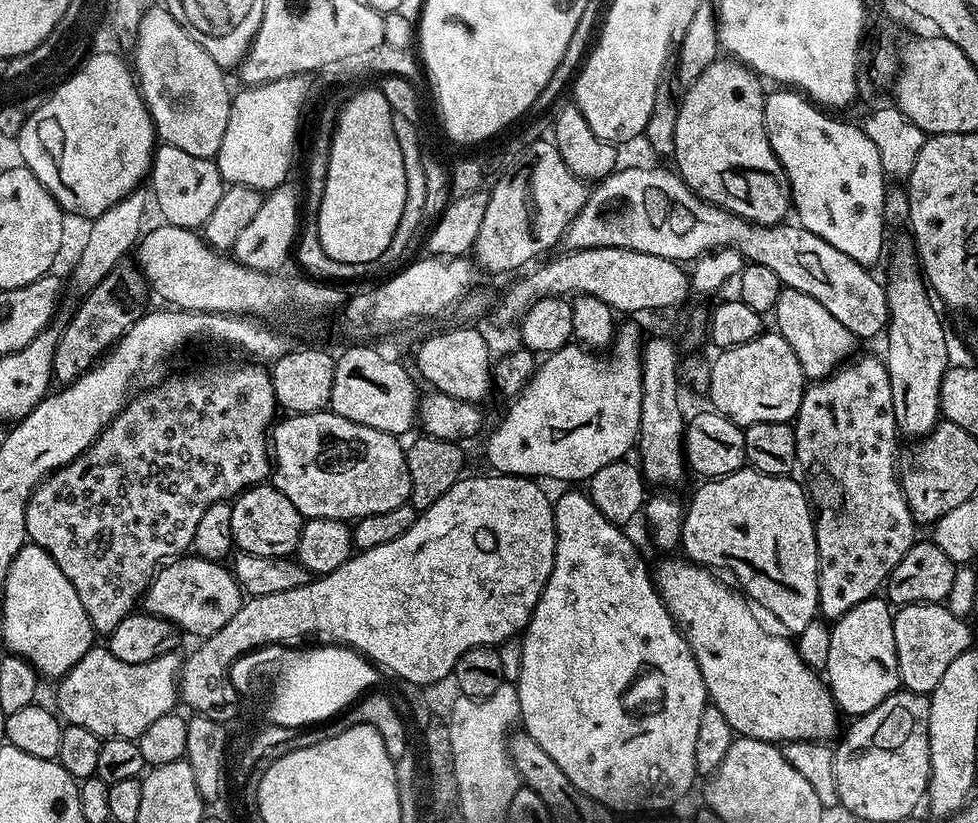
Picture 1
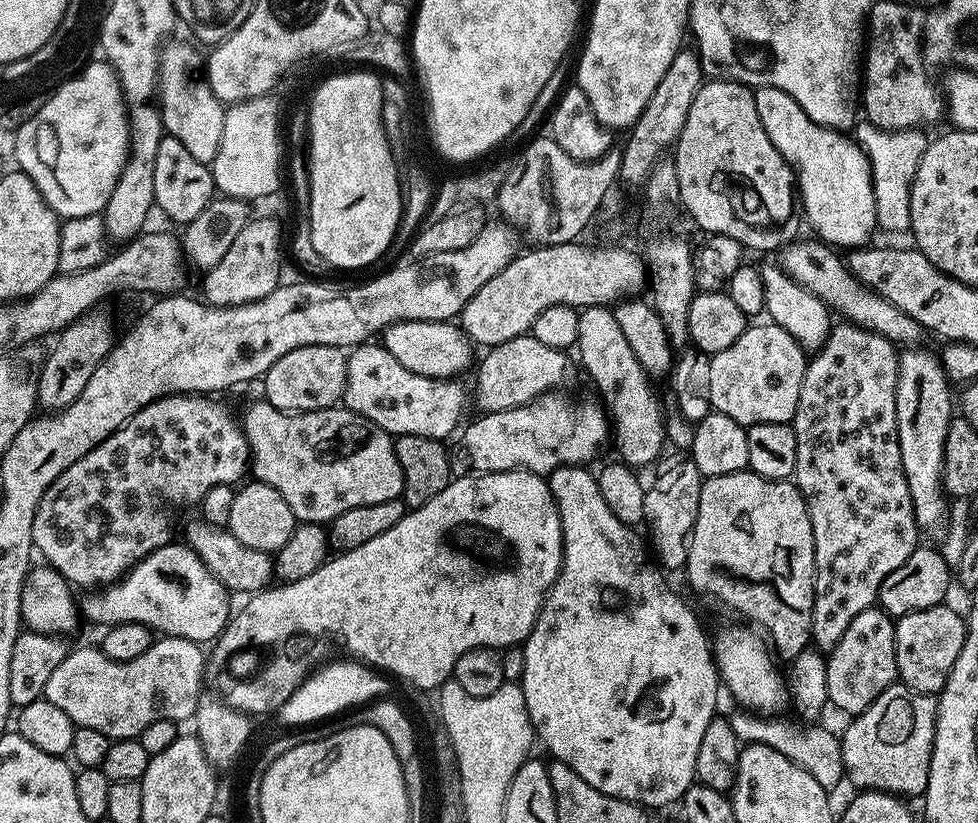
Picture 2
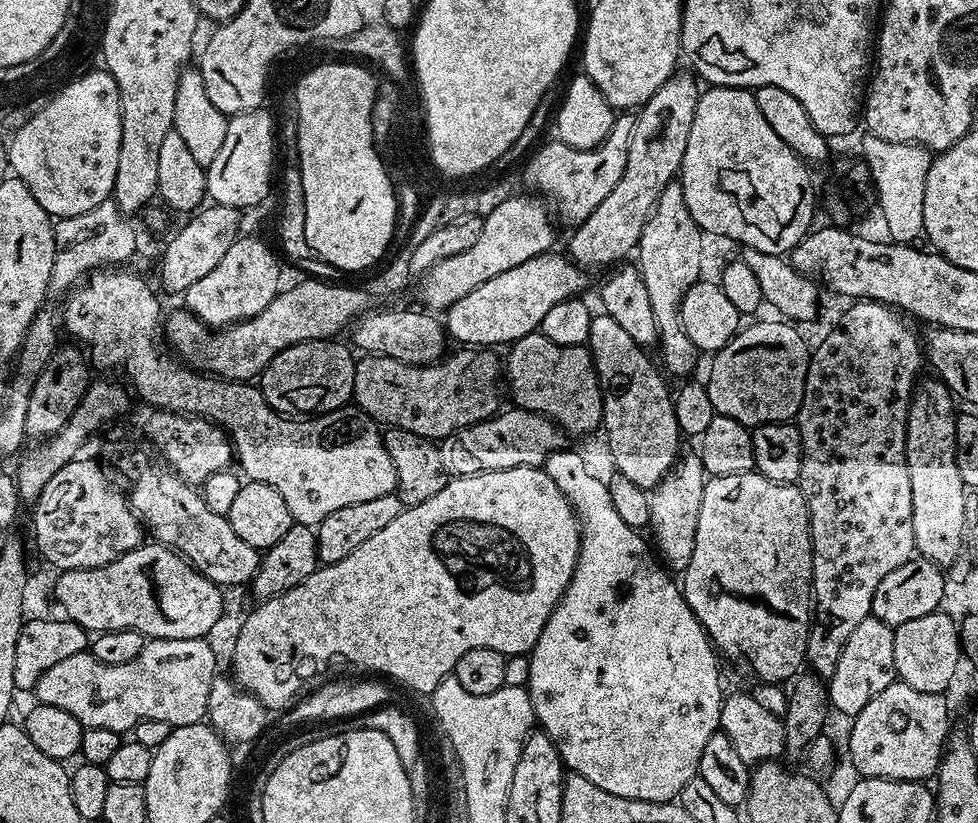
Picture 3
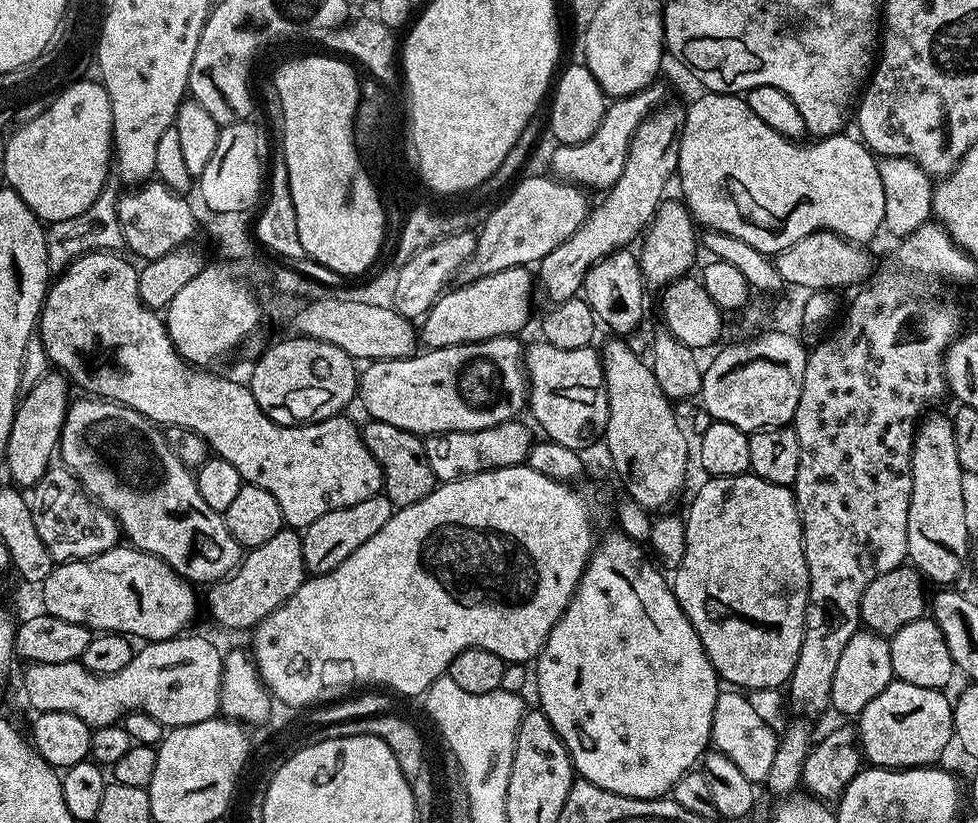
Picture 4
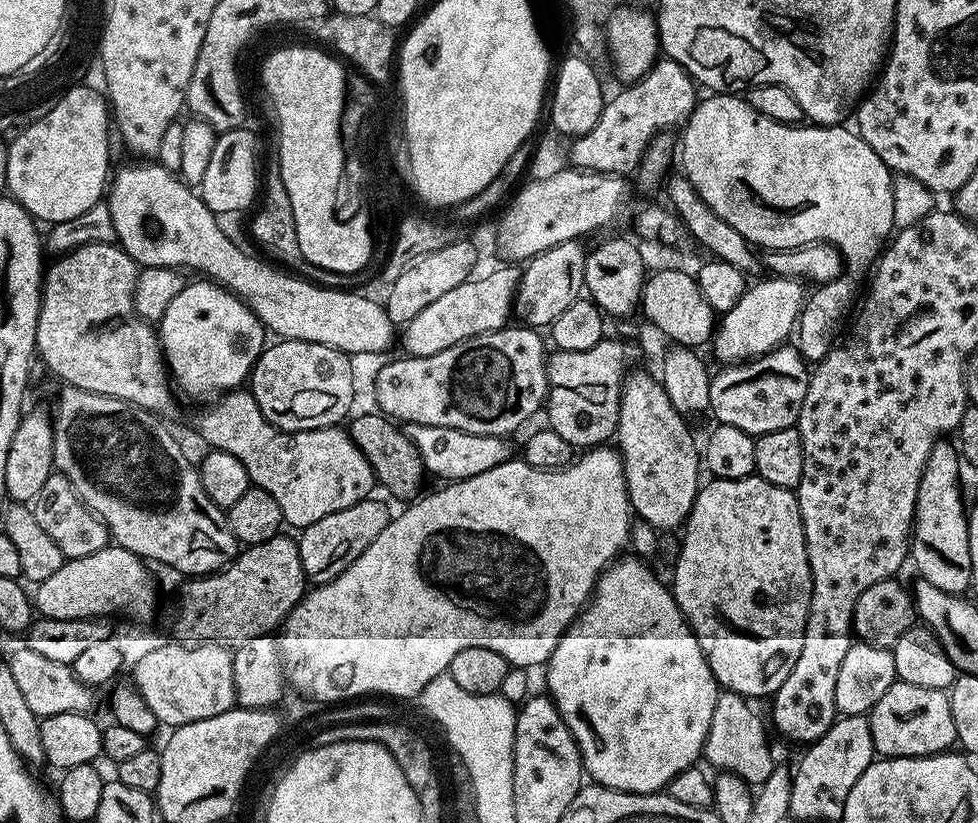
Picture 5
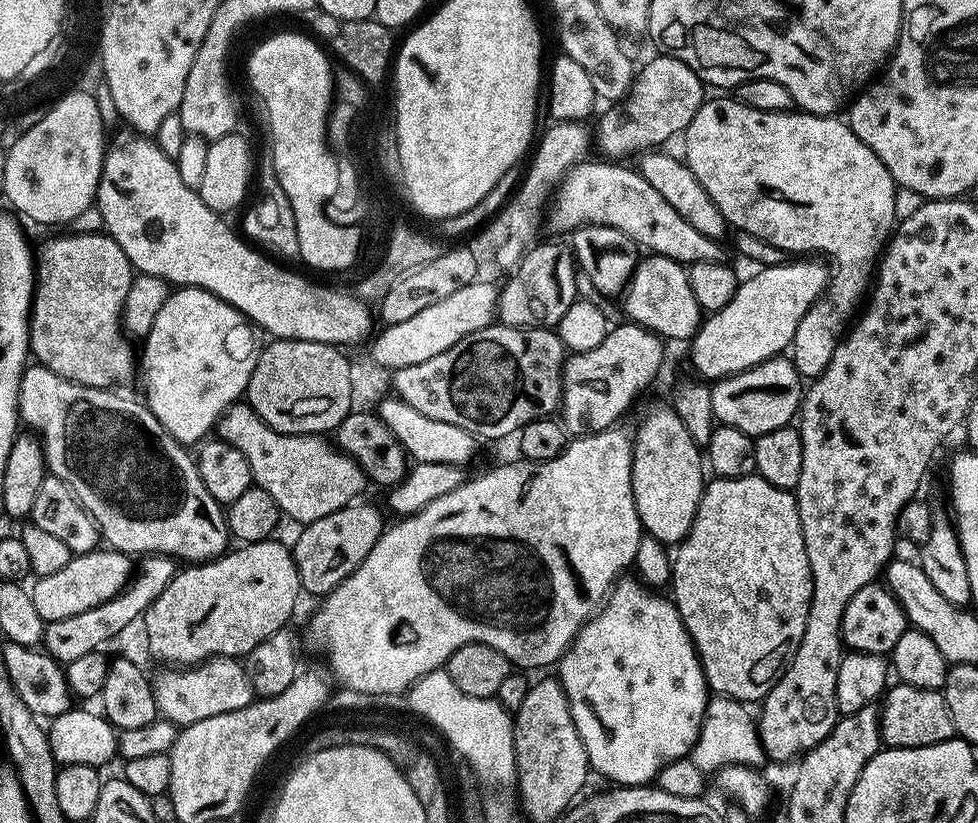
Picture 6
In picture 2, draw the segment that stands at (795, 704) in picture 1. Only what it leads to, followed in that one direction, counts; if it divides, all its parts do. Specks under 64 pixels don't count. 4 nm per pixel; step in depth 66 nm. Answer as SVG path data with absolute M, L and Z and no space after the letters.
M732 624L710 640L712 658L715 661L721 685L737 700L741 709L753 714L780 714L790 704L790 688L786 676L776 669L773 653L763 639L759 640L748 628Z

